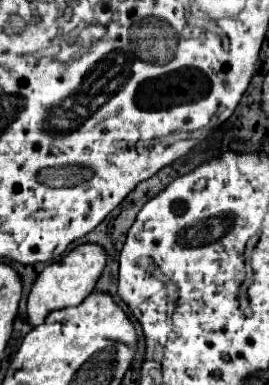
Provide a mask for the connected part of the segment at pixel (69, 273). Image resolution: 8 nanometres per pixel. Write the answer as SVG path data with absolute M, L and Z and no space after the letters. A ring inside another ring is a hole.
M92 242L78 244L64 258L60 258L52 266L46 266L38 274L38 278L30 290L30 296L28 296L28 320L30 320L30 324L32 326L42 324L44 318L48 316L48 312L52 312L52 310L78 306L94 290L104 268L106 268L106 250L104 250L104 246L92 244Z

